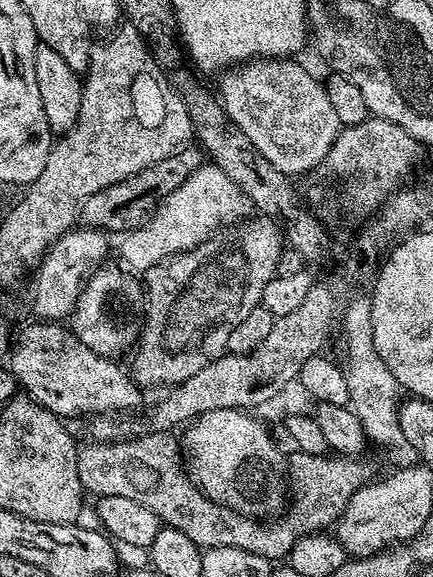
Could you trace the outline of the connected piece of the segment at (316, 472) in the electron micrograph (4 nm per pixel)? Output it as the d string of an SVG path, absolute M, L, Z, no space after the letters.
M146 432L140 436L123 438L119 442L86 441L86 446L82 445L77 451L81 489L86 495L95 494L94 496L98 499L107 496L123 496L124 499L138 501L160 518L164 525L175 528L179 532L183 532L183 536L195 540L195 544L201 547L202 551L211 548L239 548L243 552L258 554L270 560L288 559L291 548L304 534L314 534L332 527L347 508L351 496L355 496L355 492L374 477L373 466L369 462L364 462L364 457L346 457L344 454L334 452L308 454L294 449L293 455L290 453L287 458L287 482L288 485L289 482L293 485L293 494L291 490L291 501L288 503L287 509L272 520L244 518L231 508L211 501L202 492L200 486L187 473L186 467L183 465L182 447L179 445L178 439L176 442L172 438L173 436L169 432Z

